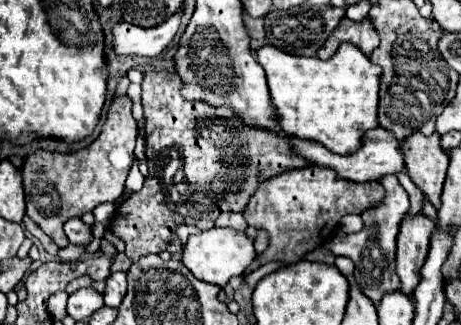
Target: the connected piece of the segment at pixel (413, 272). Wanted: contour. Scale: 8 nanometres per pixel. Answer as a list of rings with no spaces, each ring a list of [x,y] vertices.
[[[425,215],[403,217],[397,235],[397,275],[401,279],[403,293],[413,299],[413,289],[419,283],[419,269],[429,251],[429,237],[435,231],[435,223]]]

